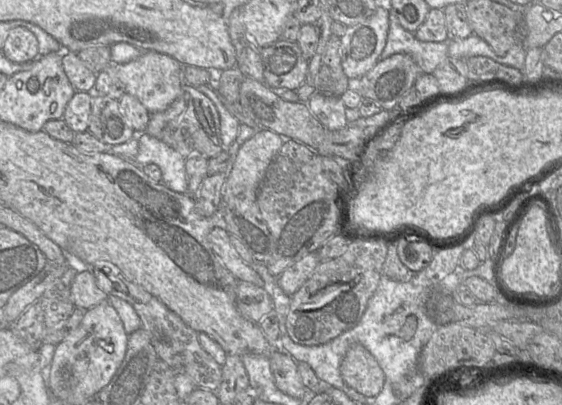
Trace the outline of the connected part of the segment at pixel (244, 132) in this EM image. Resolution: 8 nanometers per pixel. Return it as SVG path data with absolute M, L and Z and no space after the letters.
M208 85L193 86L205 94L215 105L220 118L220 132L223 151L228 151L231 157L236 157L238 150L248 139L261 129L252 128L240 122L227 110L217 93Z

